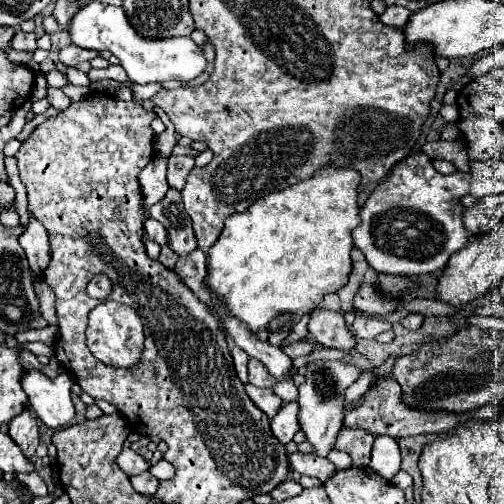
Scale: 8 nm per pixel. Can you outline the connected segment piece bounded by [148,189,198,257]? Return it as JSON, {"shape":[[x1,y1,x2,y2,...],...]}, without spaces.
{"shape":[[168,189,166,197,160,203,156,203,154,207,150,207,148,215,166,227,168,245,176,255,182,257,182,255,188,255,194,249,198,249,198,243,196,243,196,237,192,231,192,221,188,217,186,209,182,207,180,193,176,189]]}

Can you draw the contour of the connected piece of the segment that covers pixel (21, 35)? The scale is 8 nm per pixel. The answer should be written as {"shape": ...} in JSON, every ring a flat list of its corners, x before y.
{"shape":[[16,29,14,37,10,39,10,47,18,49,18,51,34,51,36,49,36,35,24,33,22,29]]}

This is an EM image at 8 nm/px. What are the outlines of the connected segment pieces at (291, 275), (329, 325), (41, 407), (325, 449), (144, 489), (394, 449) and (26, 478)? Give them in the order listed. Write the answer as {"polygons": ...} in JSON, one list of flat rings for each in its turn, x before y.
{"polygons":[[[336,165,320,167,310,179,268,193,254,201,248,211,228,217,222,235,208,251,206,285,220,293,234,317,244,321,252,333,270,345,280,345,302,315,312,313,324,295,336,293,348,283,352,271,352,229,360,225,358,209,360,173,356,169,338,169]],[[324,307,316,309,308,321,308,333,314,341,330,349,350,351,356,345,356,339,350,333,340,311,328,311]],[[24,369,22,375,20,385,30,399,32,411,44,425,60,429,74,419,71,387,75,380,70,373,63,371,56,379,50,379,38,369]],[[316,361,306,367,306,383,300,385,300,395,298,395,298,403,300,403,298,417,300,417,302,431,306,433,306,439,314,447,312,449,314,455,326,457,330,453,344,421,342,395,346,387,350,387,358,377,360,377,360,369,356,365,342,363,342,361]],[[150,471,140,473,140,475,136,475,136,477,130,477,130,483,132,483,132,487,134,487,136,491,140,491,140,493,144,493,144,495,154,495,156,489,158,489,158,479,156,479]],[[376,435,370,469,386,481,392,481,392,477,400,471,400,449,394,437]],[[26,473,26,475,18,475,18,479,36,495,36,497,44,497,48,495,46,483,42,481,42,477,38,473]]]}

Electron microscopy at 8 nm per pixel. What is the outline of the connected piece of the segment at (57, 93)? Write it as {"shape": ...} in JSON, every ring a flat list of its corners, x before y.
{"shape":[[48,89,48,95,50,95,50,105,56,109,56,111,64,111,70,107,70,97,66,97,60,89]]}

